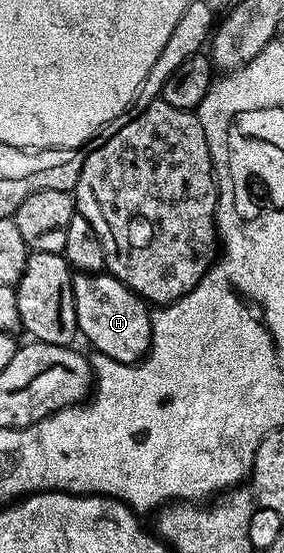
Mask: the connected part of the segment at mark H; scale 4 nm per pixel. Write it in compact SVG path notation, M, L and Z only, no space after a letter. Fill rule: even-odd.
M108 272L74 273L73 295L80 337L85 337L96 353L111 356L116 362L140 362L148 355L153 320L145 299Z

